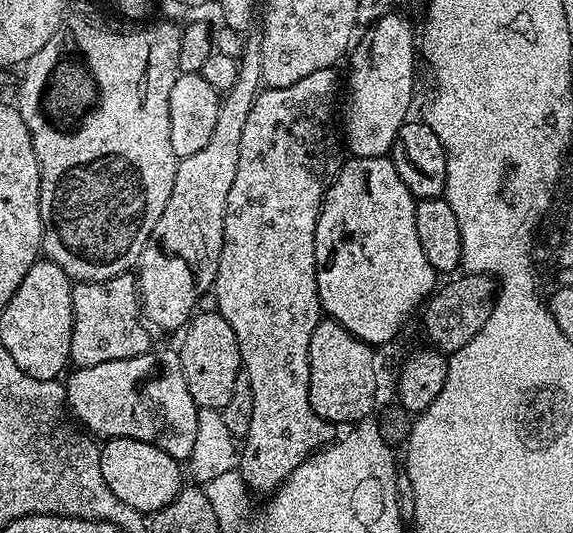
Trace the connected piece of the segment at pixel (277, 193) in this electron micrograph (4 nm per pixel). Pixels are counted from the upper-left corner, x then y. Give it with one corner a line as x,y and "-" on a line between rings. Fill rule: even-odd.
333,67
318,69
313,75
298,80
286,88
264,88
256,95
250,108
250,116
246,116
246,128
242,128
242,148
238,152
238,172
234,172
234,185
230,188
230,196
226,196
226,220
224,221
224,239
222,252
218,260
218,272
214,283
216,294
215,309
225,318
237,336
238,348
243,373
250,382
250,392
253,393
253,415
249,432
242,438
242,449
239,451
238,473
249,487
260,490
275,491
284,483
302,463
325,444
331,443
337,437
337,427
327,422
314,412
310,404
310,336
314,336
314,328
322,320
320,297
318,296
318,280
316,279
316,257
314,256
314,232
320,215
320,205
324,203
324,193
328,191
334,179
340,175
342,157
342,134
334,121
332,109
332,87
340,80

